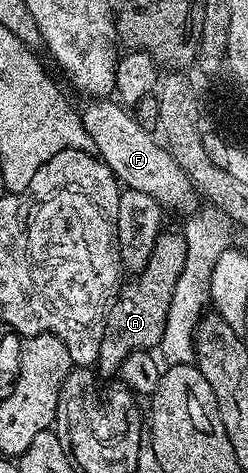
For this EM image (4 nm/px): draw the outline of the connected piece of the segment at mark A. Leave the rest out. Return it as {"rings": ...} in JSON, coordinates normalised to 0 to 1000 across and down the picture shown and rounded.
{"rings":[[[661,486],[641,499],[633,518],[617,522],[617,543],[601,543],[585,569],[532,588],[544,592],[516,607],[508,600],[484,613],[480,630],[440,653],[391,770],[403,795],[476,795],[480,776],[504,763],[504,755],[520,755],[520,746],[637,736],[653,704],[665,702],[669,670],[681,664],[702,603],[714,598],[746,548],[750,510],[734,495],[718,486]]]}

